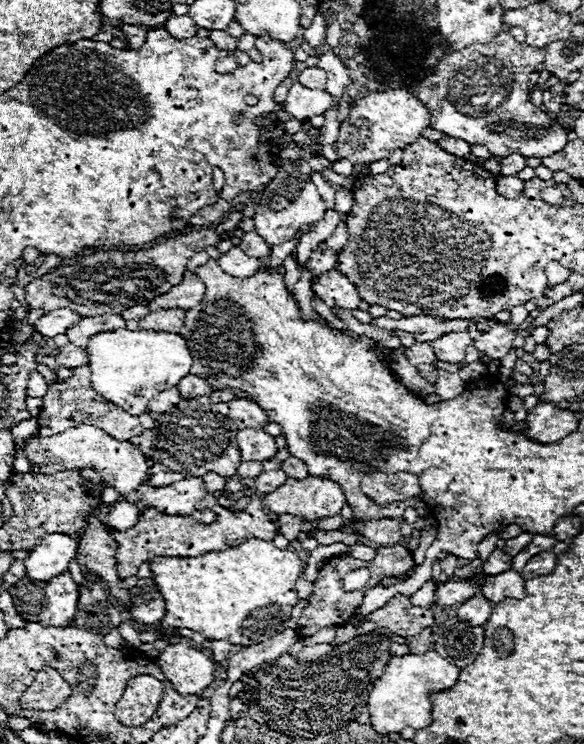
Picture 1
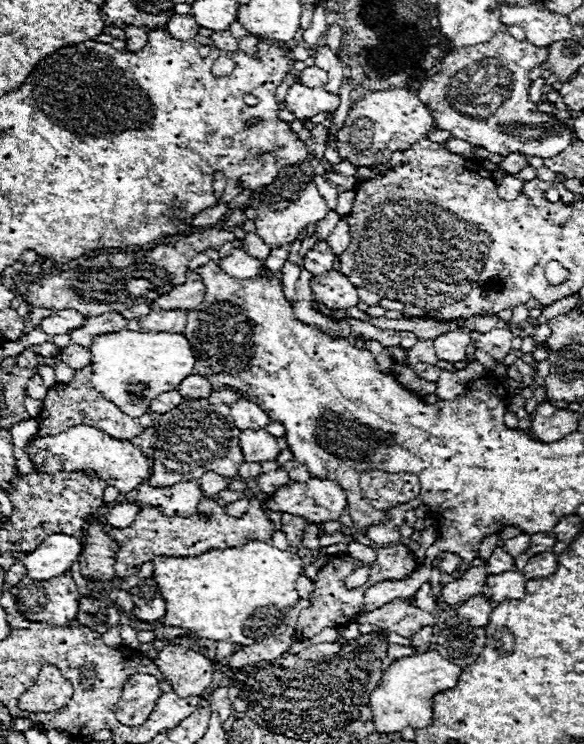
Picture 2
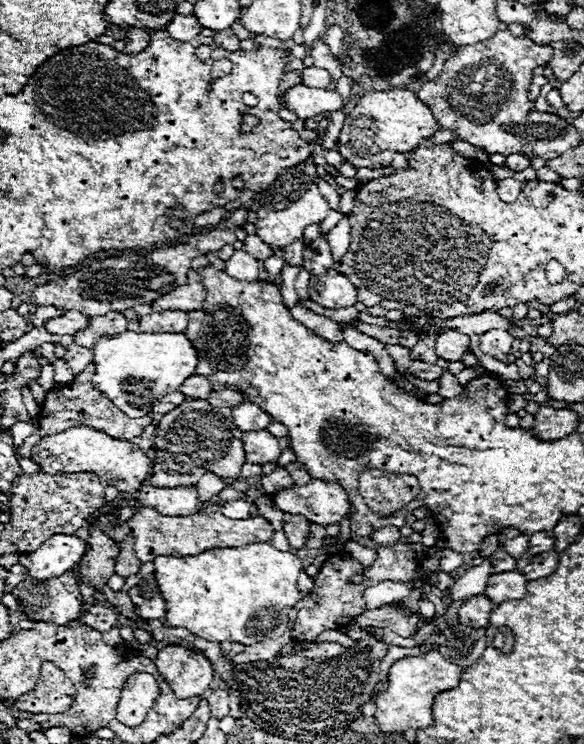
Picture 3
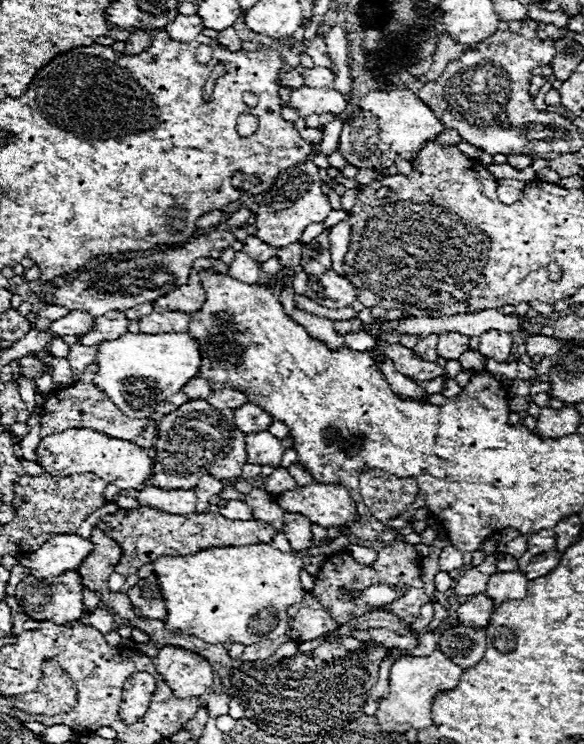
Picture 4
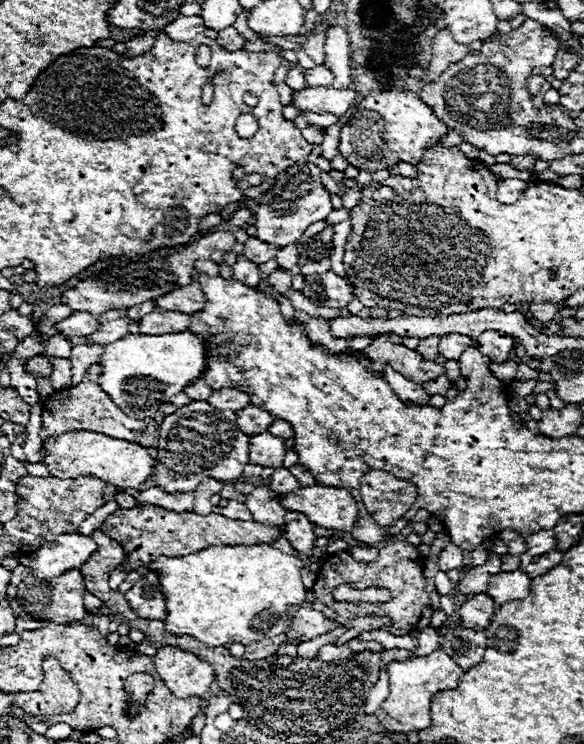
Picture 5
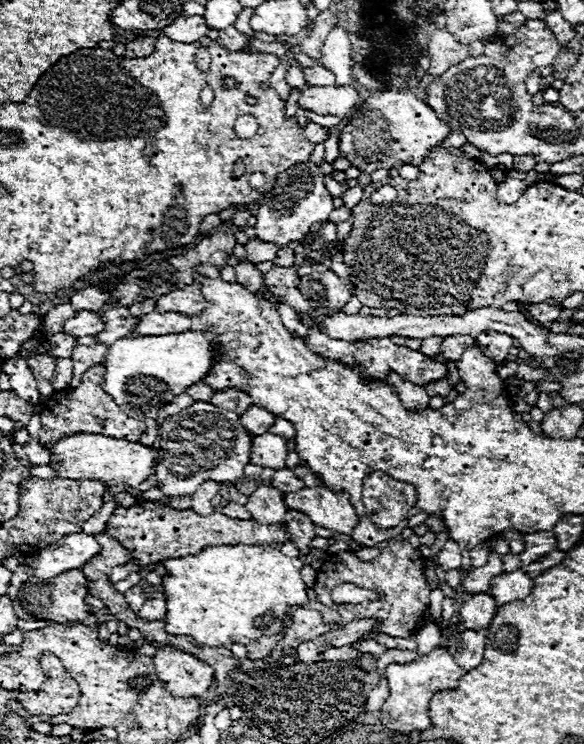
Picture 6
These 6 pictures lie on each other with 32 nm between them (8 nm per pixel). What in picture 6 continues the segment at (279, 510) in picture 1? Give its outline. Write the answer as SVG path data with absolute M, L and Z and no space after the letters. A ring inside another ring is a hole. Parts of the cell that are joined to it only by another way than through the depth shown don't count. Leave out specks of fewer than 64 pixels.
M302 488L286 494L286 506L304 512L316 526L332 530L334 534L350 534L358 524L358 514L348 496L336 494L328 488Z

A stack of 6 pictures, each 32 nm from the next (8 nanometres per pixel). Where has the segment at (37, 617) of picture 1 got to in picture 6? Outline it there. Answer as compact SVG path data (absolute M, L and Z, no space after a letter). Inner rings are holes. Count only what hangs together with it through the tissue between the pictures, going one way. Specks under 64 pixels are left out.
M68 570L50 580L42 580L36 576L28 578L18 592L18 602L24 606L28 614L32 614L38 620L52 620L58 624L66 624L66 622L82 622L92 614L92 610L84 602L86 594L88 594L86 576L82 574L82 570Z

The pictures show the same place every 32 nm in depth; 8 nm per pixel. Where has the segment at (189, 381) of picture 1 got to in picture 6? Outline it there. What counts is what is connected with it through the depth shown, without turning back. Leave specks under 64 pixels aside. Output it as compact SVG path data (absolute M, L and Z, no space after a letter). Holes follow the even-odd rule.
M204 382L202 384L194 384L194 388L190 388L190 396L194 398L194 400L202 400L202 402L210 402L210 398L214 396L214 392L216 390L212 390L210 386L206 386Z

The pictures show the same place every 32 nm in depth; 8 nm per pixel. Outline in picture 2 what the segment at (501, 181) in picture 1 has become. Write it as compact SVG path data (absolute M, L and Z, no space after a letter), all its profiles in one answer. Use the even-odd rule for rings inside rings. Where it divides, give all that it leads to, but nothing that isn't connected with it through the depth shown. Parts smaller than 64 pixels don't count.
M512 176L498 178L496 184L498 184L498 196L502 200L514 200L522 192L522 188L524 188L524 182L522 180L516 180Z

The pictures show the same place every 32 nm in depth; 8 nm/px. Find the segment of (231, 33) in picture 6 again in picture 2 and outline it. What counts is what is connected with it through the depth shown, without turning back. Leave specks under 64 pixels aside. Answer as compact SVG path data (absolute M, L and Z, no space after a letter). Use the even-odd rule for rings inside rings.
M224 30L224 32L212 32L210 36L214 40L214 44L222 50L238 50L238 38L234 38L230 34L230 30Z

